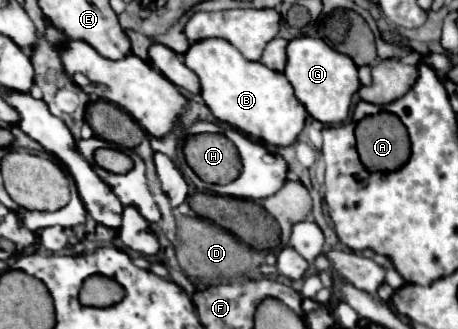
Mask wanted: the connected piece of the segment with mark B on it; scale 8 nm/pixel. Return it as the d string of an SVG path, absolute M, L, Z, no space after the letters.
M220 38L192 44L184 54L184 64L200 78L200 96L220 122L234 126L248 138L266 146L290 146L300 136L308 114L294 96L284 74L274 72L260 62L246 60L230 42Z

